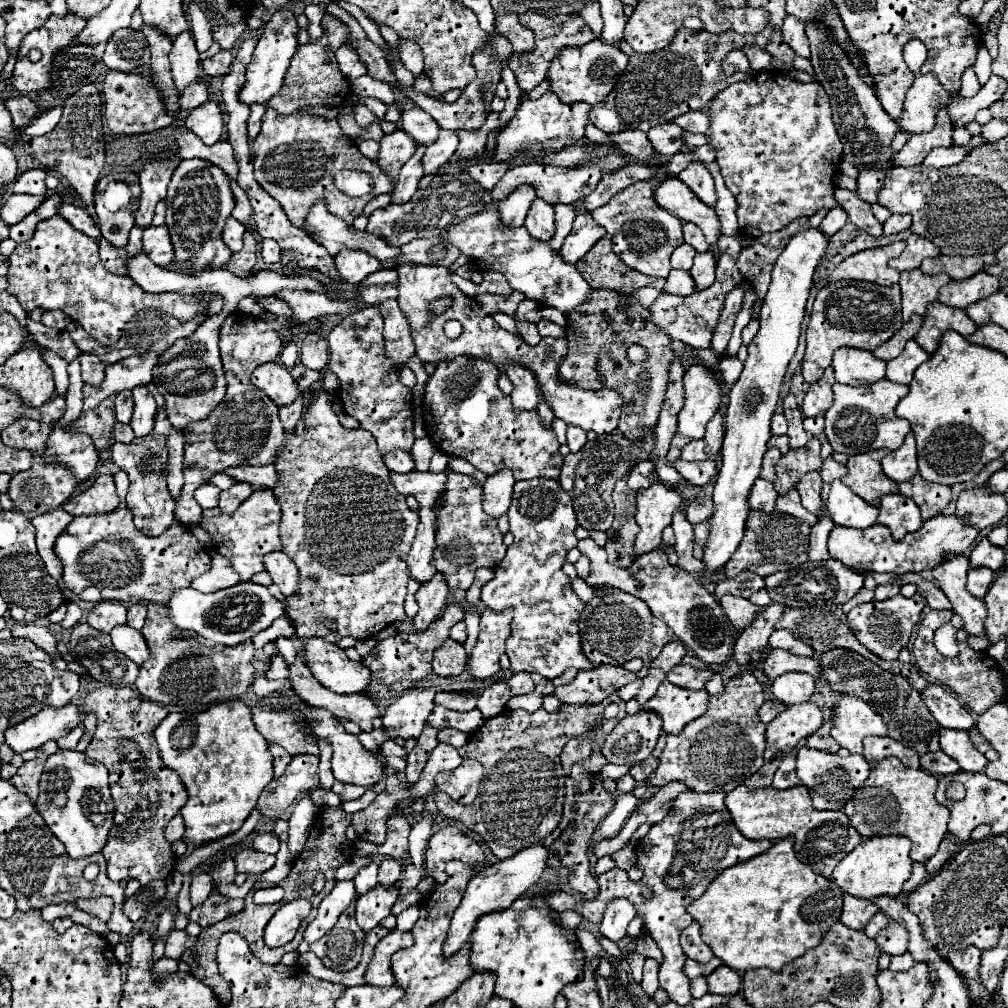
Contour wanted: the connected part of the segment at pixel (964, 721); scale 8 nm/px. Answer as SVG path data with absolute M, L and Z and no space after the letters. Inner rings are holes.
M938 683L928 685L928 689L924 689L922 693L922 699L942 727L968 731L974 725L970 711L964 705L960 705L958 699L952 693L948 693L942 685Z

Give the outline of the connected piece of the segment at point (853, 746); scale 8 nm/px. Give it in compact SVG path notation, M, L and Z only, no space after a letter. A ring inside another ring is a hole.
M840 697L834 703L832 737L850 753L862 753L862 739L868 735L886 735L884 719L860 697Z

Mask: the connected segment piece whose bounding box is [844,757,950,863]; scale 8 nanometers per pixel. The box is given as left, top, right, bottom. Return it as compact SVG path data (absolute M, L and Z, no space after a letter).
M896 757L880 761L868 775L864 787L844 805L844 813L862 837L874 835L906 835L912 841L910 857L926 863L948 831L948 809L934 799L938 779L922 769L908 769Z

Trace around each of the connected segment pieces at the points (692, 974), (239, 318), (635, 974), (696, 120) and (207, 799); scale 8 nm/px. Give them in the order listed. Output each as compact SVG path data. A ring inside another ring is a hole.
M714 957L712 961L708 963L698 963L698 961L692 961L692 959L686 959L686 965L684 965L684 973L688 979L696 979L696 977L708 977L716 967L720 967L722 961L718 957Z
M230 315L220 327L220 355L228 391L224 401L202 421L192 421L184 427L184 487L176 501L176 517L184 525L196 525L202 508L194 499L194 489L208 483L214 473L222 473L228 467L238 465L270 465L276 461L286 435L278 419L278 405L250 383L254 367L276 361L282 353L282 341L278 333L262 319L250 315Z
M631 953L628 957L628 963L631 969L632 978L640 985L642 981L642 965L644 965L644 957L638 953Z
M692 111L692 113L684 113L680 117L674 119L676 125L680 125L682 129L690 131L690 133L706 133L710 127L710 119L706 113L702 111Z
M228 701L210 707L208 711L186 715L186 713L170 713L156 727L156 743L160 749L160 757L166 767L174 769L188 791L188 801L182 807L182 817L186 825L186 841L192 845L204 845L214 839L222 839L232 835L242 827L250 811L256 807L260 791L272 781L272 755L266 739L256 731L250 707L242 701Z

